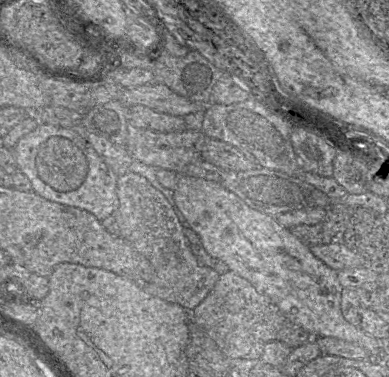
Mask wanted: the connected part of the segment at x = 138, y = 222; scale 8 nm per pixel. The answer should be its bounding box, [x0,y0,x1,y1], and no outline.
[112,172,220,311]

